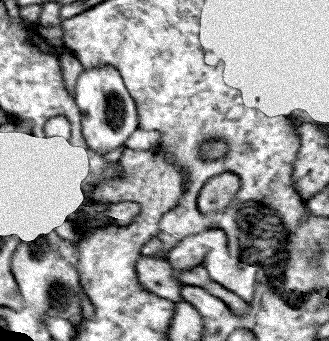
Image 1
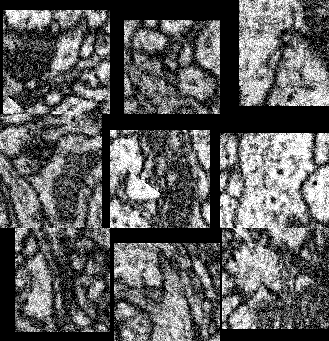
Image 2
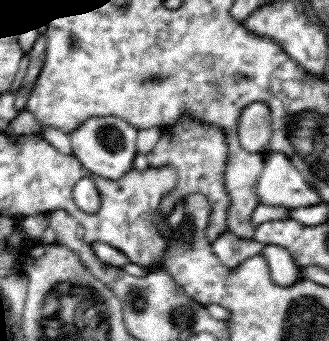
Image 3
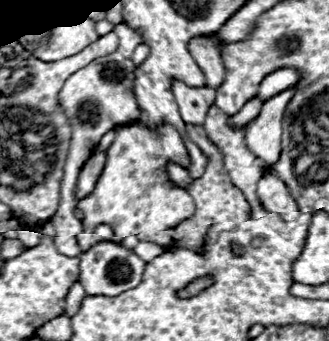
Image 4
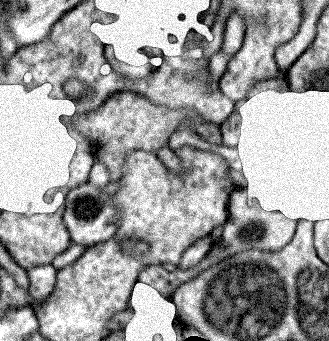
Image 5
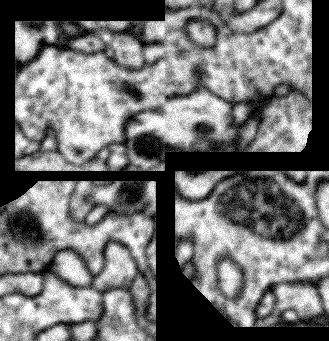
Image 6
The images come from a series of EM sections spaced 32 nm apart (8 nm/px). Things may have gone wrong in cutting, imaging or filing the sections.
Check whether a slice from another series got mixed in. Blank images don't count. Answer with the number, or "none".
2

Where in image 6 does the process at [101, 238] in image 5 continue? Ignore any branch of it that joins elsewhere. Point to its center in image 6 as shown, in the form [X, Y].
[153, 132]

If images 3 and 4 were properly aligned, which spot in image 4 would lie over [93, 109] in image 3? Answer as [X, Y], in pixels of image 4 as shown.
[123, 302]

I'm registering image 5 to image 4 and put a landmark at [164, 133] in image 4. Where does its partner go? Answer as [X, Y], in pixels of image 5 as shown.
[214, 173]

